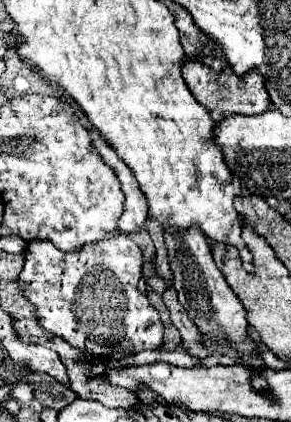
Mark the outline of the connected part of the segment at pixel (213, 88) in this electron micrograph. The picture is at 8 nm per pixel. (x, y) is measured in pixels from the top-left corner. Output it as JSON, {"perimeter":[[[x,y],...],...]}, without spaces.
{"perimeter":[[[187,58],[185,66],[183,66],[183,78],[185,78],[187,86],[191,88],[193,96],[211,110],[215,120],[217,120],[217,114],[219,116],[229,116],[229,114],[257,116],[257,114],[263,114],[271,108],[271,100],[265,90],[265,80],[257,70],[251,70],[247,76],[235,76],[231,70],[217,74],[207,64]]]}

